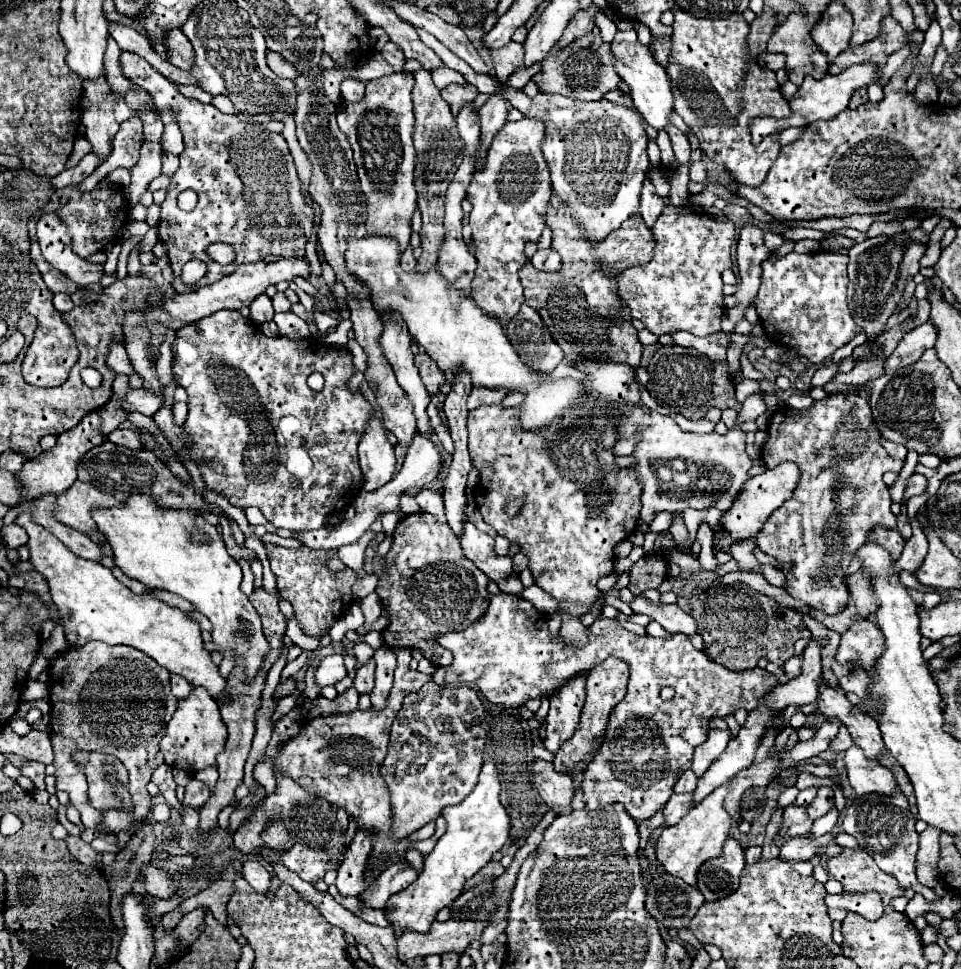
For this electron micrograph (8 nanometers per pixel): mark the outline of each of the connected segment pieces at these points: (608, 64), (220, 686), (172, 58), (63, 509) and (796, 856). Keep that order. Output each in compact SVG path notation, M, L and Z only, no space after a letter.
M584 35L574 39L570 45L558 49L544 63L540 73L532 77L532 81L544 93L560 93L578 101L598 101L606 91L618 89L620 77L614 71L614 59L610 53L610 45L600 39L600 35Z
M26 511L18 515L16 523L22 525L30 537L30 561L50 585L50 593L62 615L70 645L82 647L88 641L98 639L108 645L128 645L140 649L170 673L182 675L190 685L206 687L216 701L224 697L226 679L220 675L218 665L214 665L210 653L204 649L200 625L190 619L188 613L154 595L132 593L102 563L76 557L72 551L68 551L62 541L58 541L44 527L36 525Z
M172 29L172 33L168 33L166 45L168 45L168 61L172 65L176 65L184 71L192 69L194 49L192 49L192 43L188 41L188 37L184 37L184 33L180 29Z
M76 481L68 491L56 497L54 517L76 531L88 533L90 529L96 529L96 523L92 519L92 509L114 507L114 505L120 503L112 495L84 481Z
M810 837L786 839L786 843L780 847L782 849L780 857L784 861L808 861L810 857L814 857L818 853L818 847L820 847L820 843Z

